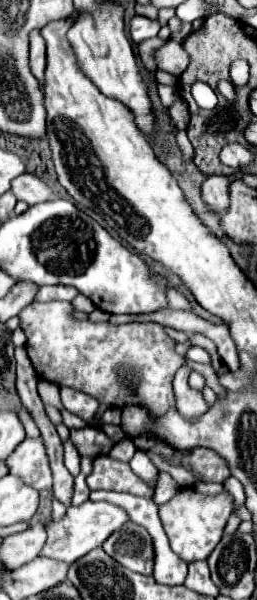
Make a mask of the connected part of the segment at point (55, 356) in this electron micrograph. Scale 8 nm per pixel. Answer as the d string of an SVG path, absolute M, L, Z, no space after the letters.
M33 302L19 314L21 328L27 334L27 354L37 370L37 374L57 386L79 388L107 406L125 404L147 404L147 410L161 416L169 406L175 406L172 380L176 371L184 364L184 357L174 351L176 342L169 340L163 326L159 324L121 324L113 326L109 322L77 320L73 316L75 308L71 302Z

